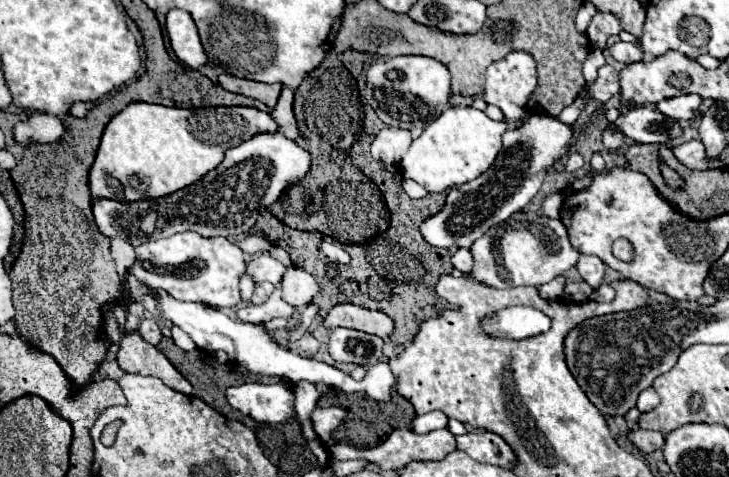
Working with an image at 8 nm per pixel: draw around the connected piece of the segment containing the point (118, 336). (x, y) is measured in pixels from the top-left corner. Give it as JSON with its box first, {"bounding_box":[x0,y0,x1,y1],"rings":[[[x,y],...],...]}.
{"bounding_box":[103,308,193,396],"rings":[[[111,308],[105,310],[103,326],[111,344],[119,344],[117,362],[125,372],[155,376],[163,380],[169,388],[191,396],[191,390],[193,390],[191,384],[187,382],[185,376],[181,376],[181,372],[177,372],[177,368],[165,358],[165,354],[161,354],[155,346],[145,342],[137,332],[131,332],[131,334],[119,332],[119,326],[115,322]]]}

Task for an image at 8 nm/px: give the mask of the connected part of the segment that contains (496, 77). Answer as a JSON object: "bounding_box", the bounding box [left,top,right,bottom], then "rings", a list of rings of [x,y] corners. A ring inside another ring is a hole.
{"bounding_box":[483,52,537,122],"rings":[[[511,52],[503,60],[493,62],[485,72],[485,92],[483,100],[487,104],[493,104],[501,108],[505,122],[519,122],[525,116],[525,104],[531,96],[531,92],[537,86],[537,70],[535,60],[527,52]]]}

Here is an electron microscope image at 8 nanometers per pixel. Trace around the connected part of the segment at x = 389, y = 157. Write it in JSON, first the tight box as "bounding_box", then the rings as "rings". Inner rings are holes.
{"bounding_box":[371,128,413,164],"rings":[[[383,128],[371,144],[371,156],[385,164],[397,164],[401,156],[407,152],[407,148],[411,146],[411,142],[413,138],[409,130]]]}

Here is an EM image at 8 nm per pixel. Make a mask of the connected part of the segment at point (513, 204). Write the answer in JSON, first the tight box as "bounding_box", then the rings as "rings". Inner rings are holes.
{"bounding_box":[421,114,585,248],"rings":[[[531,114],[519,128],[507,130],[503,136],[503,148],[493,166],[477,180],[449,190],[443,210],[421,224],[423,238],[437,248],[471,246],[491,226],[505,222],[511,214],[527,206],[527,202],[539,192],[547,170],[563,158],[573,144],[577,144],[577,132],[585,132],[585,128],[569,126],[547,114]]]}

